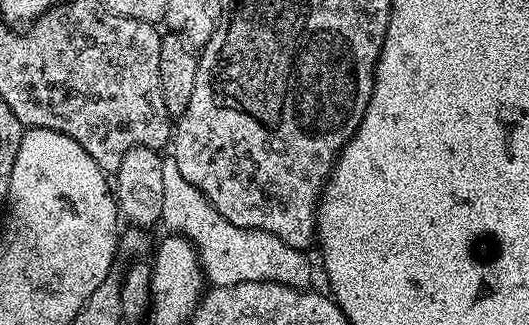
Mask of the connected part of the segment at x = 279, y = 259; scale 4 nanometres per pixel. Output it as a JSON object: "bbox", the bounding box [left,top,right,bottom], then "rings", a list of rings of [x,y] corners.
{"bbox":[160,155,313,290],"rings":[[[171,155],[162,158],[163,213],[160,222],[170,232],[186,238],[197,250],[206,282],[214,287],[247,283],[287,284],[289,288],[308,290],[313,271],[304,250],[287,245],[265,230],[232,225],[179,171]]]}

